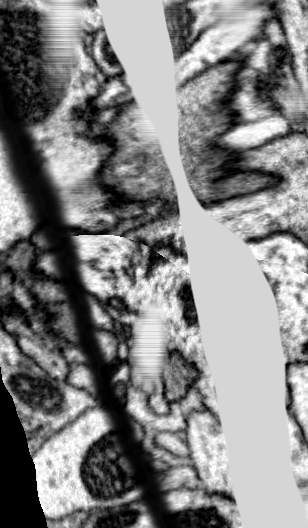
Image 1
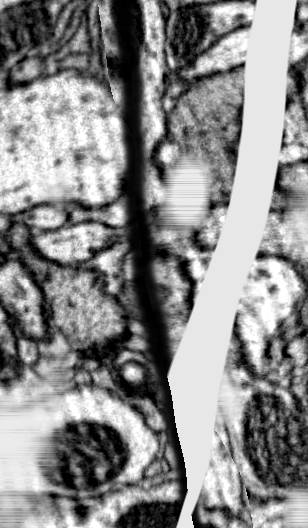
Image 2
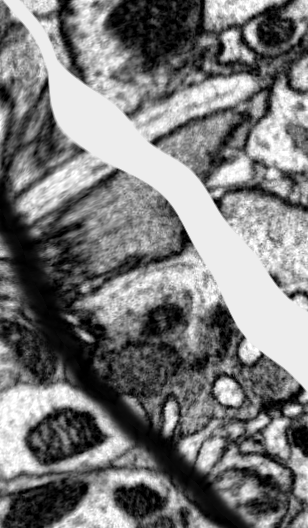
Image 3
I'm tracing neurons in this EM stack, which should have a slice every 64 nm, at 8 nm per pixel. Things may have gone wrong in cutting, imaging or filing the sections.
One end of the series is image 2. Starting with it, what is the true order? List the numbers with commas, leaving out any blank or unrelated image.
2, 1, 3

